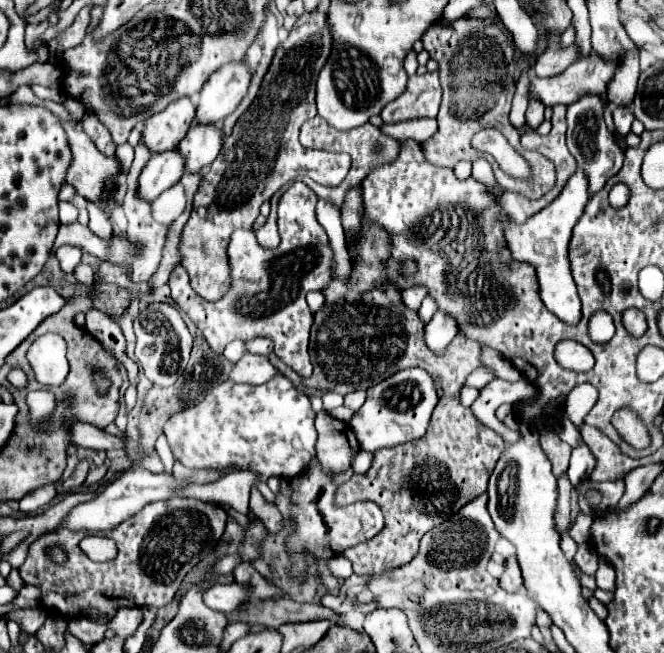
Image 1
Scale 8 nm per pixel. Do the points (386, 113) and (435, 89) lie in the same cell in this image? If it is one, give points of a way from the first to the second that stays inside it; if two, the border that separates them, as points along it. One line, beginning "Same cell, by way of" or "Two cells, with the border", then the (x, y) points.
Same cell, by way of (395, 105), (419, 103)

